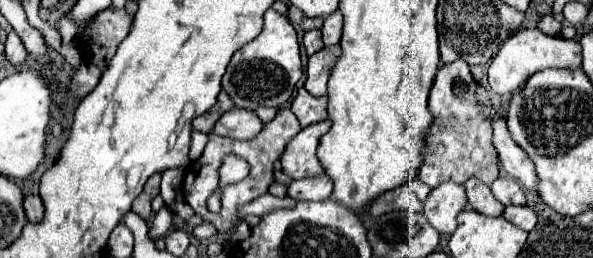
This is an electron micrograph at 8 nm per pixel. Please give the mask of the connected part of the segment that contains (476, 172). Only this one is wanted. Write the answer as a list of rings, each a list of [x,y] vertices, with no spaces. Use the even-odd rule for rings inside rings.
[[[455,60],[443,64],[435,74],[429,98],[433,124],[425,134],[419,180],[435,188],[447,180],[465,184],[469,178],[479,178],[489,186],[499,176],[499,160],[491,144],[491,124],[481,118],[479,104],[475,104],[475,88],[471,88],[471,68],[467,62]]]

